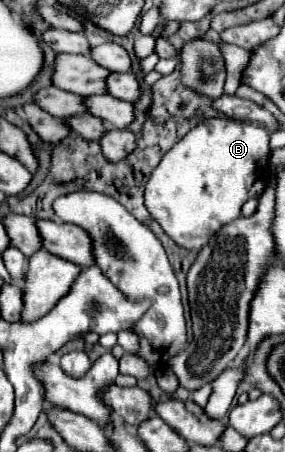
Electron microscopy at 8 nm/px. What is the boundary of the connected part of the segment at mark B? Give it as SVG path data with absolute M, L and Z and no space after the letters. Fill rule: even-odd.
M205 119L199 127L189 131L157 165L145 187L145 207L161 229L183 249L199 253L211 235L223 225L241 217L241 207L247 199L259 197L267 187L267 155L269 155L269 133L251 123L227 121L227 119Z

